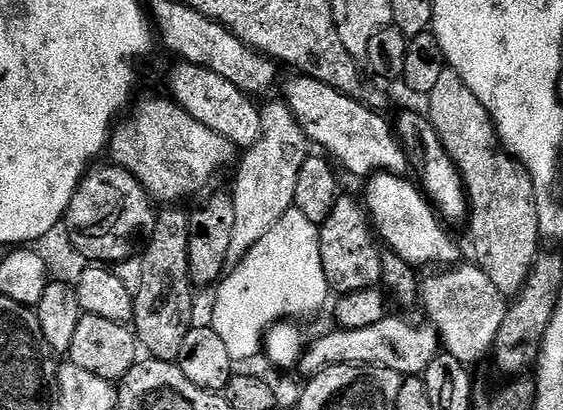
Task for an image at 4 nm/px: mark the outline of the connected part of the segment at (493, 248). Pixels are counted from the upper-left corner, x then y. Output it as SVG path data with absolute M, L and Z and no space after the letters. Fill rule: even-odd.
M447 67L443 75L439 75L435 87L427 95L427 101L429 101L427 116L433 124L433 130L440 135L449 157L456 162L465 180L471 212L467 226L469 225L469 231L473 235L476 264L485 270L487 279L495 283L495 287L505 298L512 299L527 283L531 275L531 267L537 262L537 255L543 249L541 210L539 200L537 201L539 191L533 186L533 180L525 170L525 166L501 144L491 115L485 110L483 103L475 99L475 95L465 86L463 79L454 69Z

